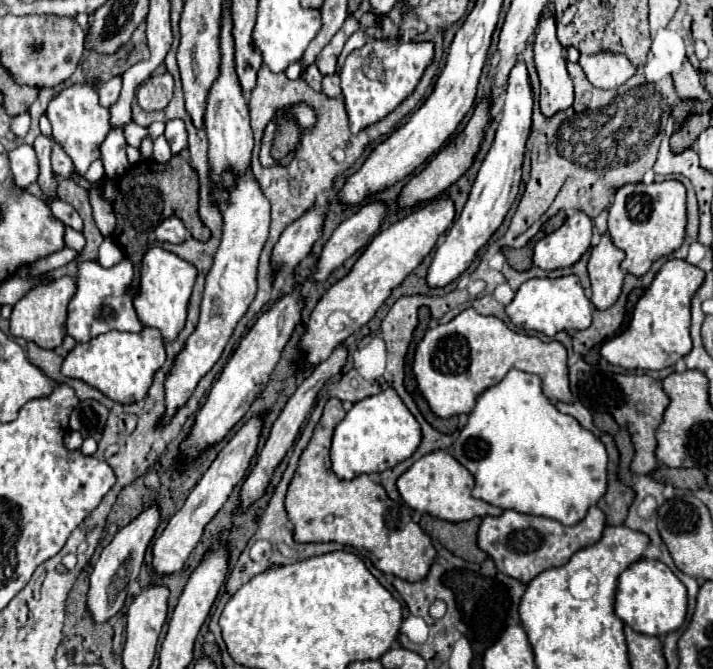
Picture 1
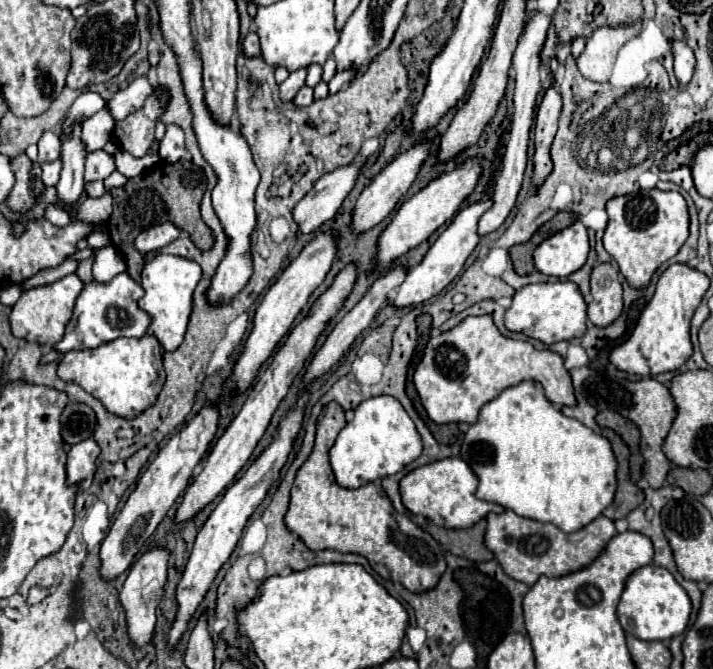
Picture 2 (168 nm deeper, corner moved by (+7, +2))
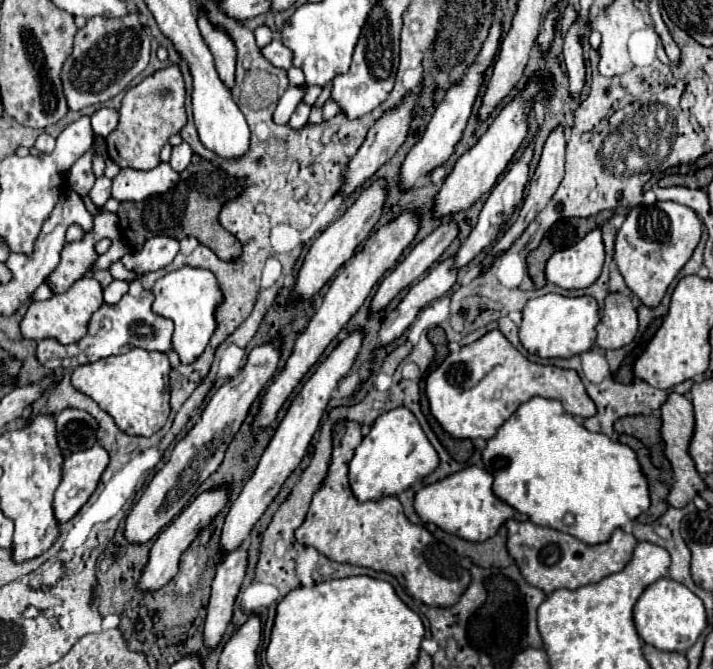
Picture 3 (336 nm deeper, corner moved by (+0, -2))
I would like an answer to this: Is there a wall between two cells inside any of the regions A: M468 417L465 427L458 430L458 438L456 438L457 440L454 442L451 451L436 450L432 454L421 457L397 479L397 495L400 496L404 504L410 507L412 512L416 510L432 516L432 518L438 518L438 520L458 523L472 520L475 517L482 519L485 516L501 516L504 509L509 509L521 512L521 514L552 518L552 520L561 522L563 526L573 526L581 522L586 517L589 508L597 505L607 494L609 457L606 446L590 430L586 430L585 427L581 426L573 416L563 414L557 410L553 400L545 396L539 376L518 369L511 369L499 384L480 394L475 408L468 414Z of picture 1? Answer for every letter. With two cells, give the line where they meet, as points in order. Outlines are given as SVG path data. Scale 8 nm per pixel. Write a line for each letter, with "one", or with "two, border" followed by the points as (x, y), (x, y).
A: two, border (451, 451), (451, 454), (473, 476), (475, 485), (472, 493), (476, 497), (503, 509)

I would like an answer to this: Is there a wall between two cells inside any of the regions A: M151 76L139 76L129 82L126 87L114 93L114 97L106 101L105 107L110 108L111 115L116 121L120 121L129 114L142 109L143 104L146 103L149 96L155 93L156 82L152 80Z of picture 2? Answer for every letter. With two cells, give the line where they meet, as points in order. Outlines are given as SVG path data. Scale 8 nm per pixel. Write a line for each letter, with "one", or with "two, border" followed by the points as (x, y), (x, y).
A: one

